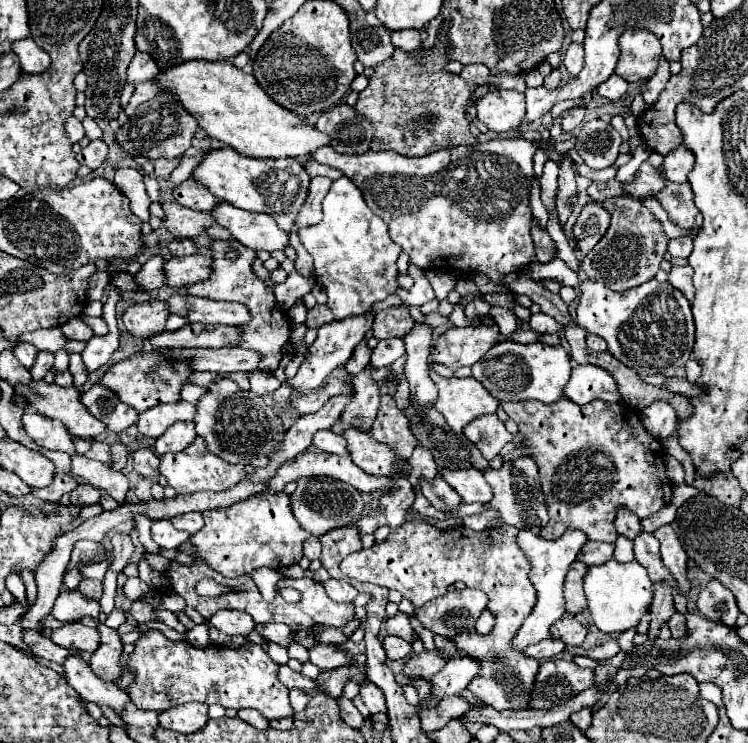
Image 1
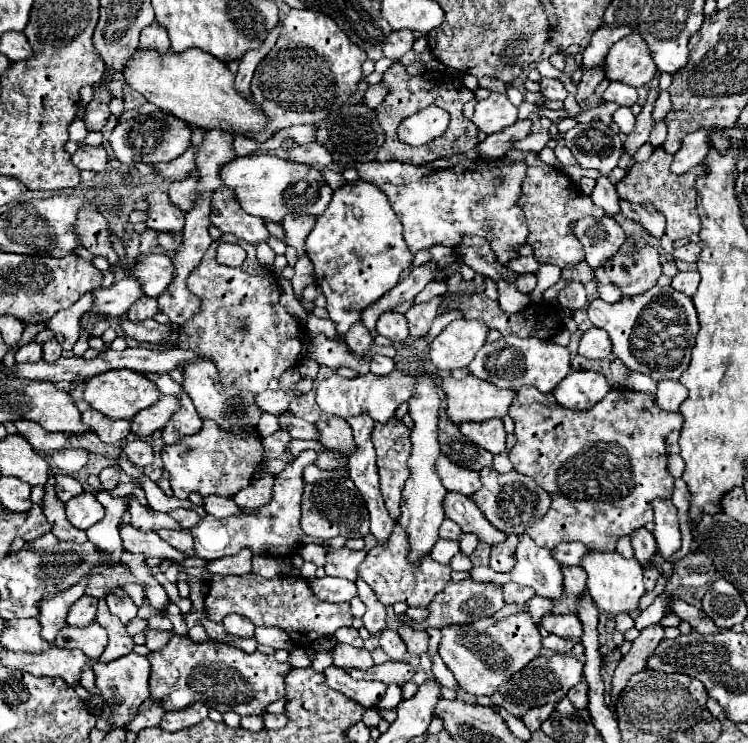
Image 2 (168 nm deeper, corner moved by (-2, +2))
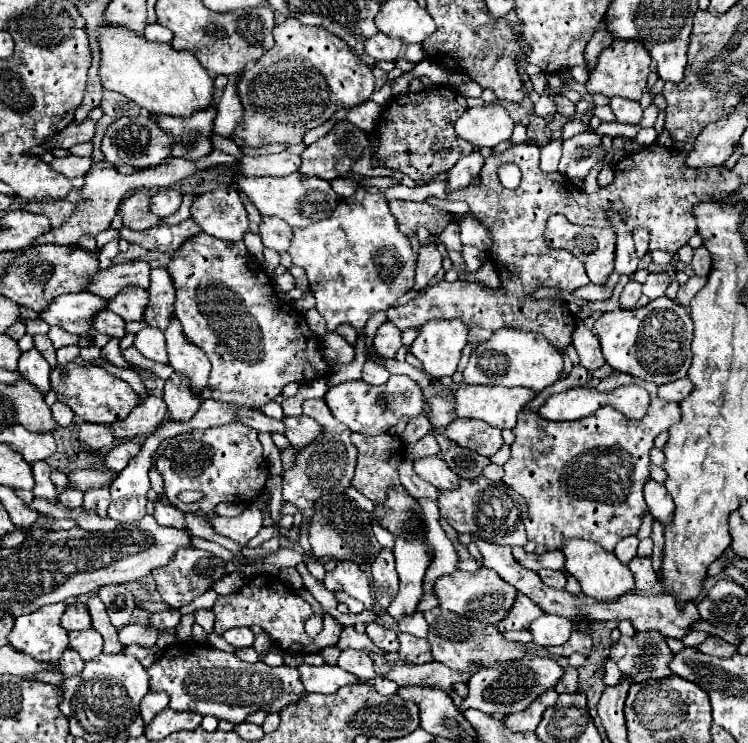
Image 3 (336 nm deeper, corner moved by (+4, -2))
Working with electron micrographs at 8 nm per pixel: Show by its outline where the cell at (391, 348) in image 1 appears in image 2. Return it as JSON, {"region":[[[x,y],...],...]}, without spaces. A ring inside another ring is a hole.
{"region":[[[374,355],[370,361],[370,371],[374,375],[388,375],[394,371],[394,361],[384,355]]]}

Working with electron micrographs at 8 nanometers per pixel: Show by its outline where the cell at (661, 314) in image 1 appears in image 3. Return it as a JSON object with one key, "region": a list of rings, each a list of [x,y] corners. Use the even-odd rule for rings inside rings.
{"region":[[[668,297],[654,299],[646,307],[634,311],[618,309],[602,313],[594,323],[594,333],[600,339],[606,363],[616,371],[652,381],[656,385],[688,375],[692,363],[692,319],[682,305],[670,301]]]}

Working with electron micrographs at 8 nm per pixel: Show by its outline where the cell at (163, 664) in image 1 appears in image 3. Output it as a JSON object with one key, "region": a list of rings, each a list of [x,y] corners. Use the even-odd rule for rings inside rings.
{"region":[[[176,643],[164,651],[164,655],[148,669],[150,675],[150,691],[166,691],[170,695],[170,709],[174,711],[196,711],[200,715],[212,715],[216,719],[226,719],[232,723],[242,723],[252,711],[266,711],[266,713],[278,713],[280,709],[300,701],[304,693],[304,685],[300,685],[300,675],[296,669],[280,665],[280,667],[268,667],[266,663],[258,661],[254,665],[240,661],[234,653],[226,653],[220,649],[212,649],[200,643]]]}

